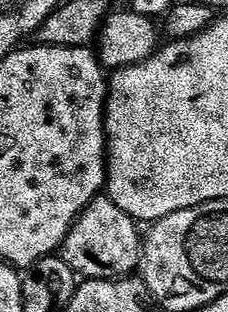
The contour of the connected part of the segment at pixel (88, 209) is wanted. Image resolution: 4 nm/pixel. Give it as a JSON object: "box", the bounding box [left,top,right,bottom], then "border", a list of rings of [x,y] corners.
{"box":[62,197,142,281],"border":[[[95,197],[80,212],[80,218],[66,235],[62,246],[64,261],[80,279],[115,281],[117,277],[131,277],[142,261],[142,233],[136,228],[137,222],[129,213],[122,211],[122,207],[113,203],[111,197]]]}

